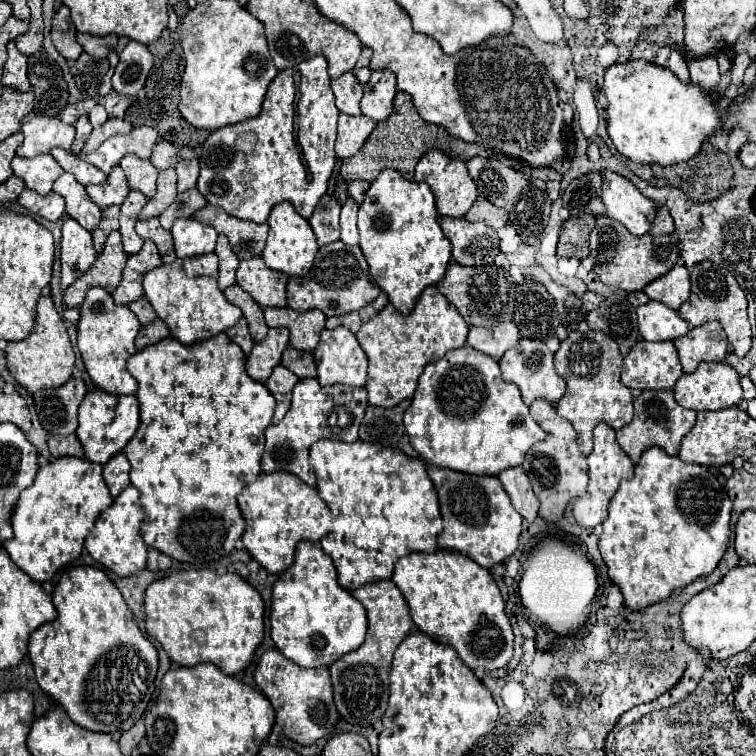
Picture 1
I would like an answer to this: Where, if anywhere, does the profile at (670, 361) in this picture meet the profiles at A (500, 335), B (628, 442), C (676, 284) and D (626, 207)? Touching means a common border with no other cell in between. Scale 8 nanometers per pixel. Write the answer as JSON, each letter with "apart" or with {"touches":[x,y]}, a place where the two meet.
{"A":"apart","B":{"touches":[657,389]},"C":"apart","D":"apart"}

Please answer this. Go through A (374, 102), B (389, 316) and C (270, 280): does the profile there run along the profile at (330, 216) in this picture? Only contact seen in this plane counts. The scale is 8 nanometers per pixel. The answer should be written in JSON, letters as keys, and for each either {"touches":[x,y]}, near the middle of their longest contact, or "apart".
{"A":"apart","B":"apart","C":"apart"}

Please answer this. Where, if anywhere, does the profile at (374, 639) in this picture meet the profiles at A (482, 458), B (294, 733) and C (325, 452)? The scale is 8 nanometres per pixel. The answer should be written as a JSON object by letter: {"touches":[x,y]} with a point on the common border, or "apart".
{"A":"apart","B":{"touches":[332,687]},"C":{"touches":[369,582]}}

